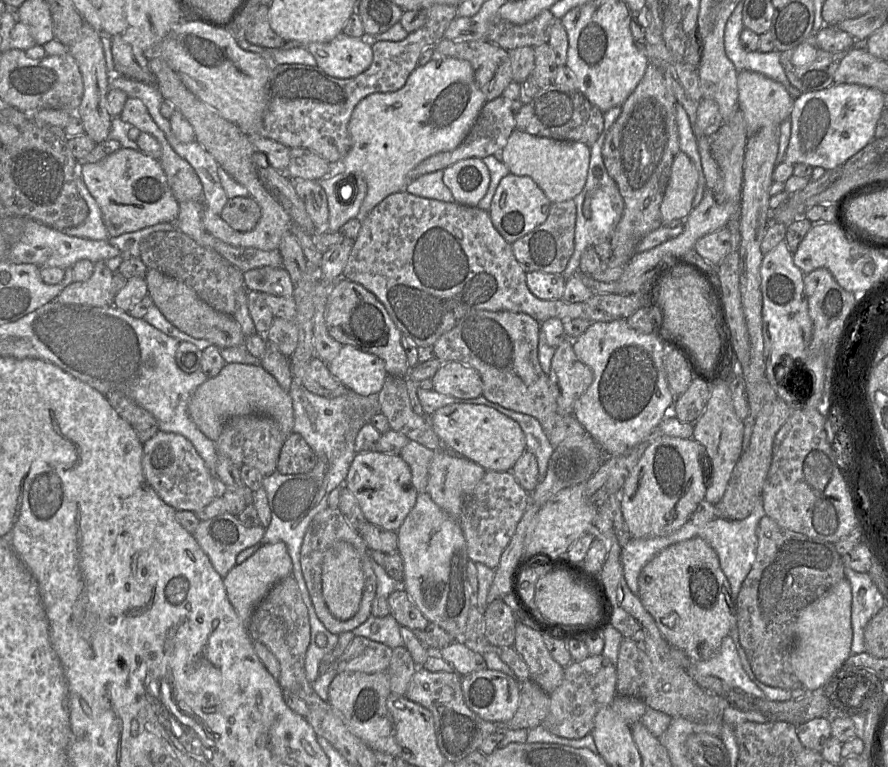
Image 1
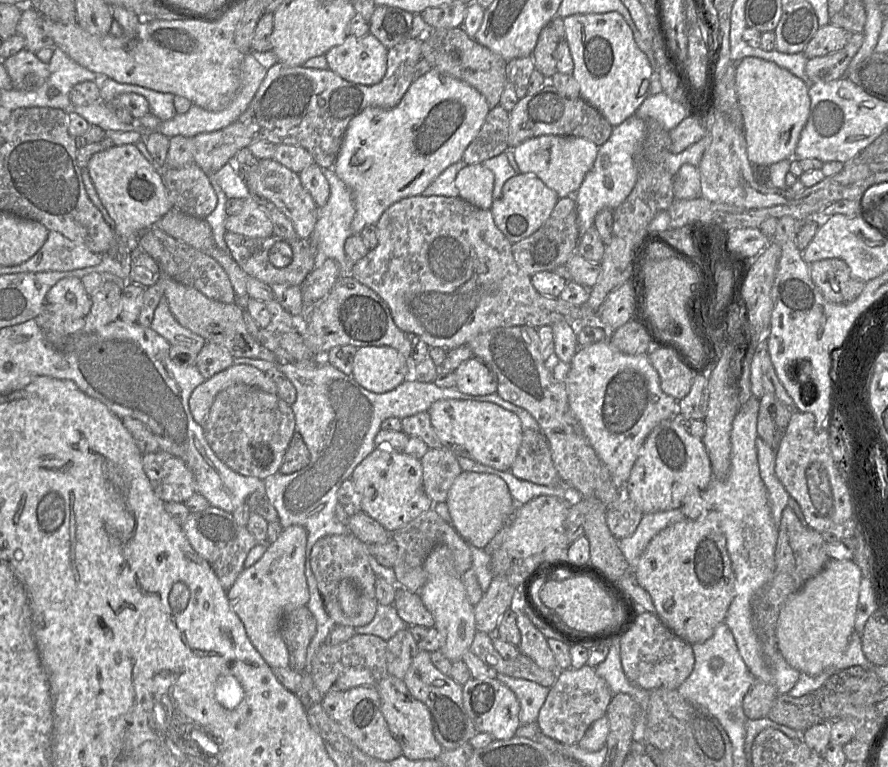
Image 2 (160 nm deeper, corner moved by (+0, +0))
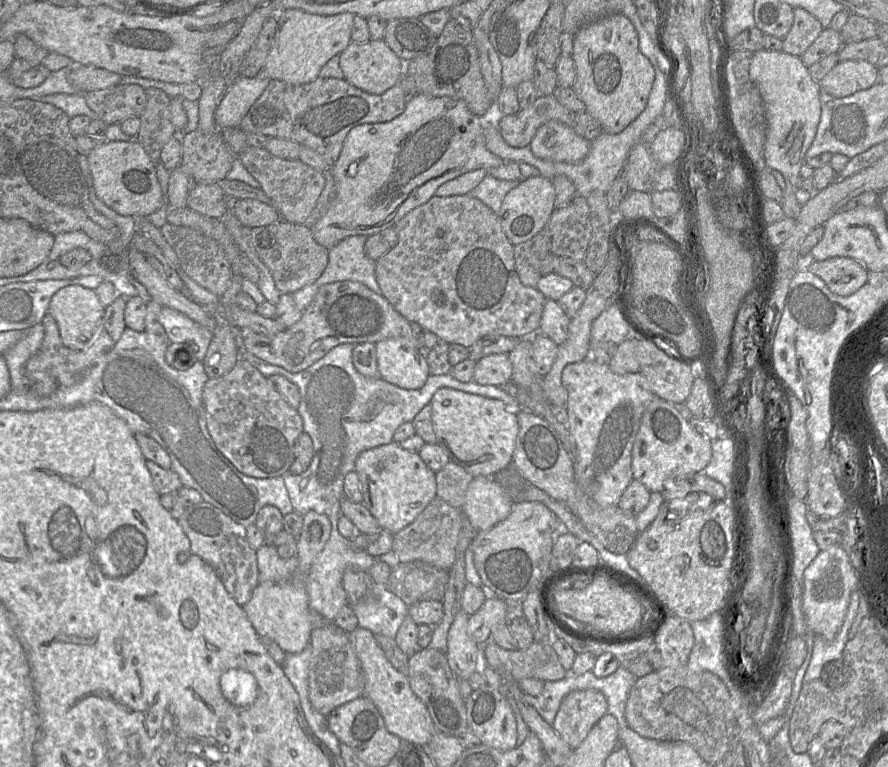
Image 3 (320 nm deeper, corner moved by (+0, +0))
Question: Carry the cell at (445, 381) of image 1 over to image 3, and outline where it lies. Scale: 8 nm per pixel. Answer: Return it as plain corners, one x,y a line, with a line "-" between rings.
508,354
487,355
475,364
473,381
480,385
503,386
511,380
512,364

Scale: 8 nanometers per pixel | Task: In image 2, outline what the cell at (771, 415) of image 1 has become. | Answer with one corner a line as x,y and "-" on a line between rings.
708,510
696,520
686,518
660,531
647,545
637,566
631,570
638,584
649,593
661,622
691,645
703,643
714,634
716,627
724,622
735,596
734,572
716,510

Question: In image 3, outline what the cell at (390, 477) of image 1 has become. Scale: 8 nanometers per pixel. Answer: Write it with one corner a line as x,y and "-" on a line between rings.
395,441
361,452
355,462
355,471
363,496
362,504
375,517
379,527
392,535
411,524
436,497
435,472
426,466
418,453
403,449

